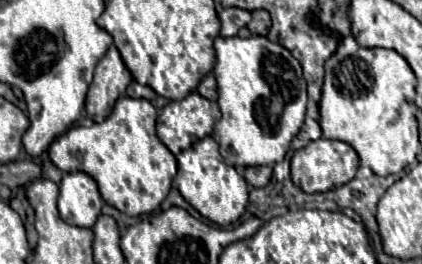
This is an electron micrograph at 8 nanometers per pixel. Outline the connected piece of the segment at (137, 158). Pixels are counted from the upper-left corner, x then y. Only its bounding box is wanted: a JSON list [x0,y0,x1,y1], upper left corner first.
[49,96,177,218]

